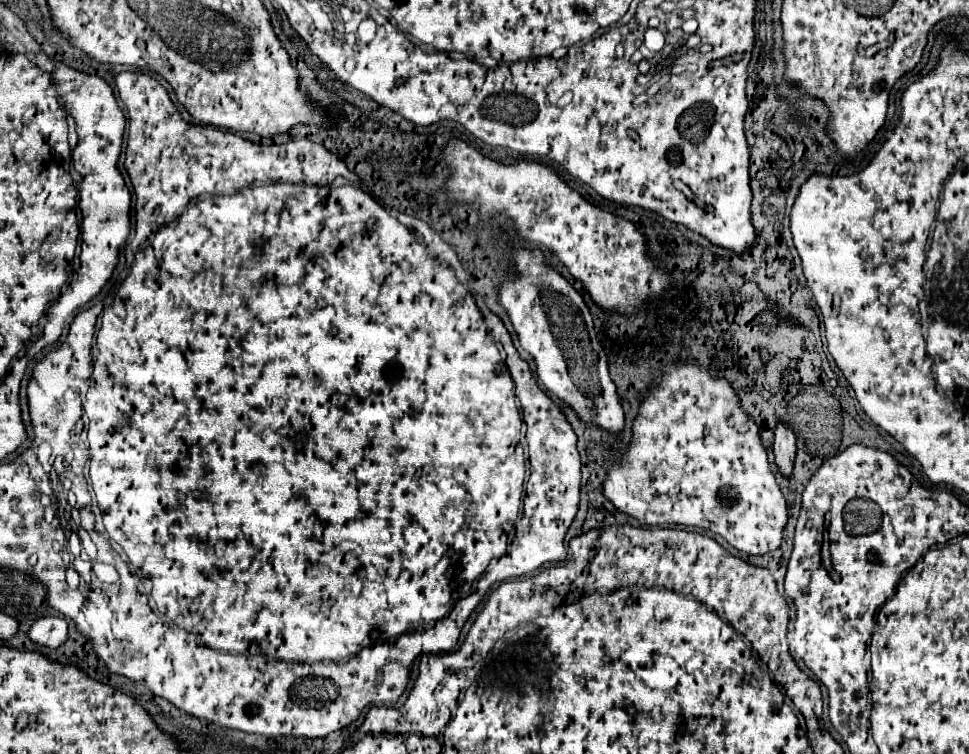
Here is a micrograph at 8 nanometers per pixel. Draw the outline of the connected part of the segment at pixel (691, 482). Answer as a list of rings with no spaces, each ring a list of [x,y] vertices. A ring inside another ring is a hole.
[[[678,363],[678,365],[670,365],[666,369],[666,375],[662,379],[662,383],[652,389],[642,405],[640,405],[640,413],[634,421],[634,439],[632,445],[626,451],[626,459],[620,465],[612,465],[608,471],[608,479],[604,481],[604,495],[624,513],[636,517],[640,523],[648,523],[648,525],[668,525],[668,523],[680,523],[680,525],[688,525],[688,527],[702,527],[702,529],[710,529],[712,533],[722,535],[732,547],[748,553],[748,555],[764,555],[768,551],[774,551],[780,545],[782,539],[782,529],[788,521],[788,511],[786,511],[786,501],[782,497],[782,491],[774,479],[774,473],[770,471],[768,465],[768,457],[766,451],[760,443],[758,437],[758,426],[754,419],[748,416],[738,405],[738,397],[734,393],[734,389],[730,387],[730,383],[724,377],[712,377],[708,371],[700,369],[698,365],[688,365],[688,363]],[[748,423],[748,431],[740,433],[740,427]]]

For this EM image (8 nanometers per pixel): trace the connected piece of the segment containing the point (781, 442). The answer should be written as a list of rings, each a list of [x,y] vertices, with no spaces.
[[[778,425],[774,439],[774,457],[776,457],[774,463],[784,479],[792,477],[794,455],[796,455],[796,435],[788,427]]]

